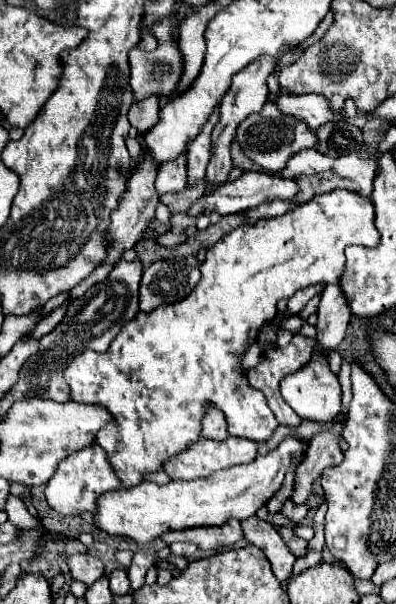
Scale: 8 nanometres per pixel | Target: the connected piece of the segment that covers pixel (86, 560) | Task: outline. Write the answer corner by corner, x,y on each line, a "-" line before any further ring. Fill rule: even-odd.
73,553
67,557
69,573
75,581
81,581
85,585
93,585
99,577
105,575
101,559
87,555
87,553

